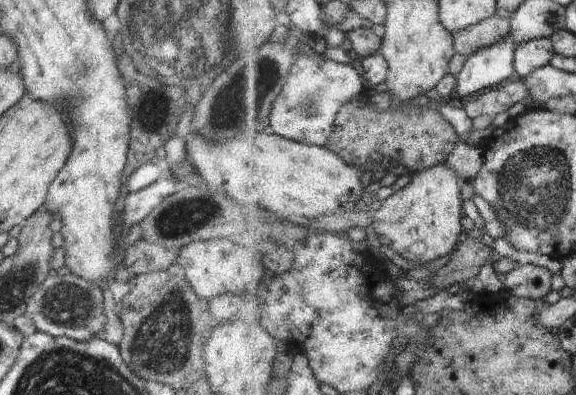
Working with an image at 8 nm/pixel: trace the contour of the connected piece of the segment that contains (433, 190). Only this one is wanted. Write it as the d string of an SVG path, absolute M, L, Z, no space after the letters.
M447 163L430 167L426 171L412 174L412 181L400 191L382 202L379 211L362 212L359 210L342 211L333 215L321 216L316 226L319 232L350 232L354 227L368 229L371 225L376 229L381 239L381 244L389 245L395 252L407 260L421 265L427 265L430 261L436 261L440 257L452 255L457 250L459 243L466 234L464 228L465 201L462 199L462 187L460 187L460 175L454 167Z

